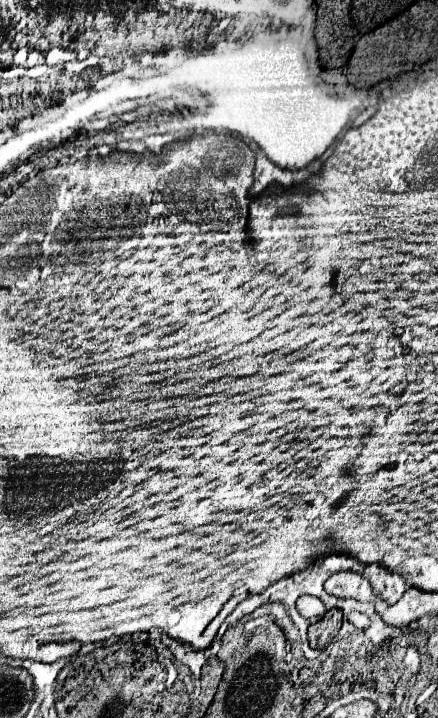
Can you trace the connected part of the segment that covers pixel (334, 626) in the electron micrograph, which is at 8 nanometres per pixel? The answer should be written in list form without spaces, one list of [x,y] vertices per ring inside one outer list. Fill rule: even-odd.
[[[338,608],[328,610],[322,620],[318,620],[316,624],[312,624],[308,628],[310,646],[316,650],[322,650],[328,642],[334,640],[334,636],[340,632],[340,628],[342,628],[342,610],[338,610]]]

